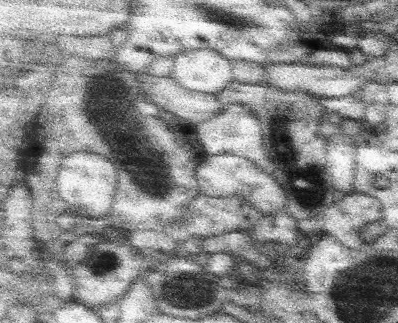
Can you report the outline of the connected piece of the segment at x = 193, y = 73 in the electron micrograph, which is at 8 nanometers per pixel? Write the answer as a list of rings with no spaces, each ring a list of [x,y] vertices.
[[[201,48],[194,51],[180,51],[174,59],[174,71],[169,76],[180,87],[199,93],[221,93],[233,80],[233,62],[218,51]]]

